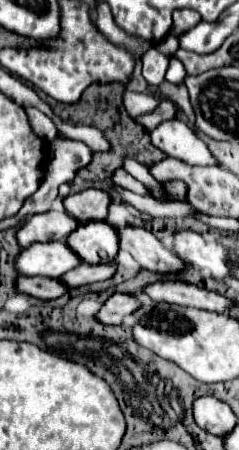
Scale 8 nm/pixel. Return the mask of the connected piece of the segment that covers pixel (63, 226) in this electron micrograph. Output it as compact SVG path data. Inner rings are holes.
M62 184L62 186L58 189L58 197L54 200L51 205L50 212L40 212L40 214L34 214L34 216L30 216L30 220L28 222L24 222L18 230L16 230L16 238L18 238L18 244L22 246L22 248L26 248L26 246L30 246L32 242L52 242L52 240L62 240L62 238L66 238L76 226L78 226L78 222L70 216L70 214L66 214L66 212L54 212L54 211L65 211L64 207L57 208L57 204L55 201L64 198L64 196L68 196L70 194L70 186L68 184Z

